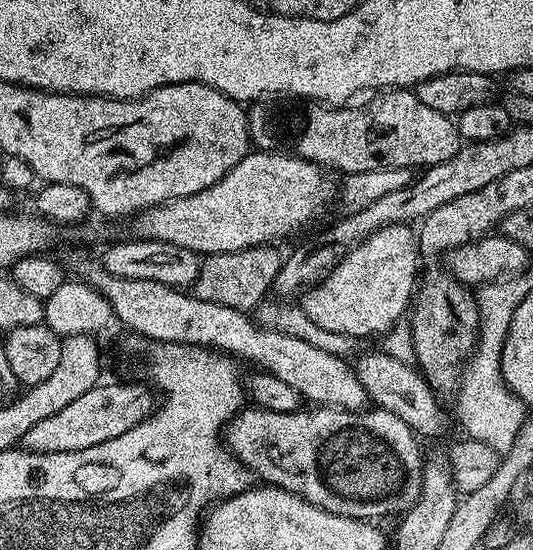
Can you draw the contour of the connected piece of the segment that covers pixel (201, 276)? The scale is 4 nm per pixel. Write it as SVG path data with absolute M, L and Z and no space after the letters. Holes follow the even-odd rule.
M255 245L242 251L207 254L200 262L194 295L206 303L252 311L269 296L274 279L280 270L282 253L272 245ZM253 308L253 309L252 309Z

